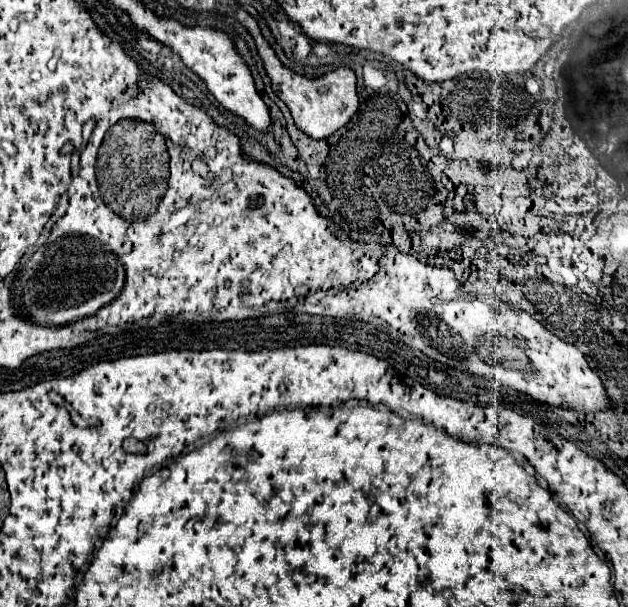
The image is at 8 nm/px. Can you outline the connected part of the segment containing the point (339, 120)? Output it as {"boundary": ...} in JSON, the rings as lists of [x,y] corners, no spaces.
{"boundary":[[[246,10],[238,12],[238,18],[248,28],[248,32],[254,36],[254,40],[258,44],[258,54],[264,60],[264,68],[272,80],[272,88],[288,104],[296,126],[302,132],[306,132],[310,138],[328,138],[330,134],[334,134],[340,126],[344,126],[356,114],[360,102],[358,102],[358,92],[356,92],[356,74],[350,68],[336,68],[320,78],[300,76],[300,74],[292,72],[290,68],[286,68],[278,60],[270,42],[264,40],[258,22]]]}

